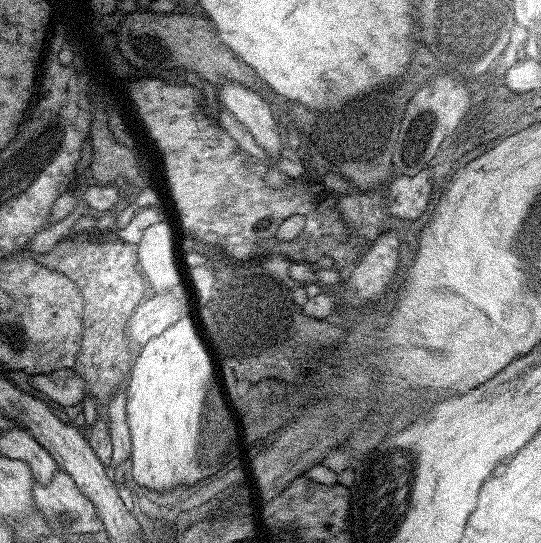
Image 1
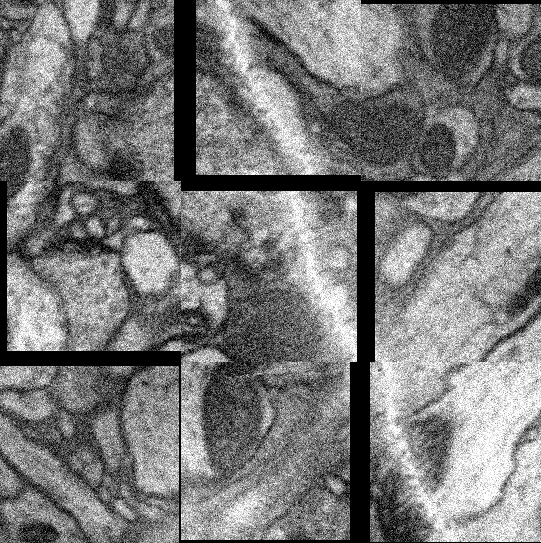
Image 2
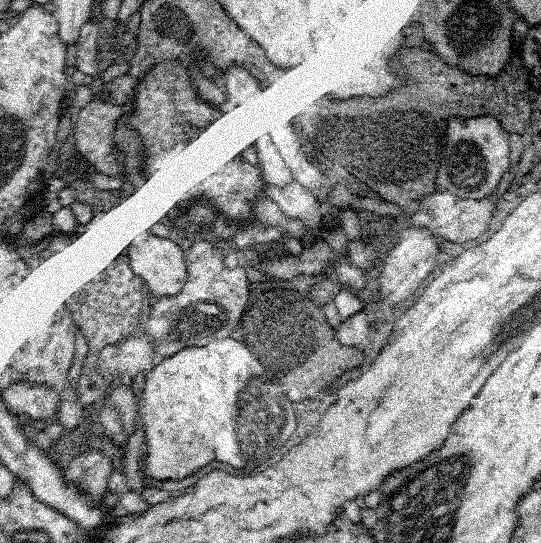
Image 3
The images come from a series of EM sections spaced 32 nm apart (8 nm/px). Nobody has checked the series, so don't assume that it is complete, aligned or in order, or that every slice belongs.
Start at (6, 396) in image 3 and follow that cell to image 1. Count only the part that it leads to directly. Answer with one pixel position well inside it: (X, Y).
(65, 387)

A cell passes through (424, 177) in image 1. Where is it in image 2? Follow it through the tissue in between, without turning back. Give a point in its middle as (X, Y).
(448, 203)

